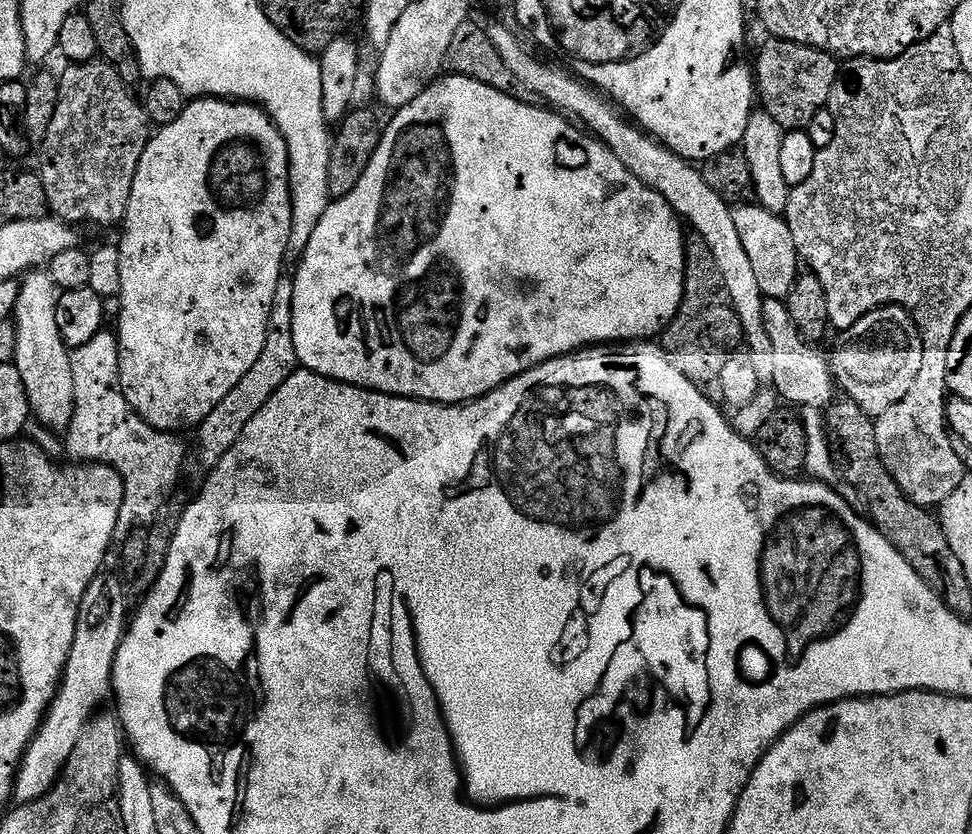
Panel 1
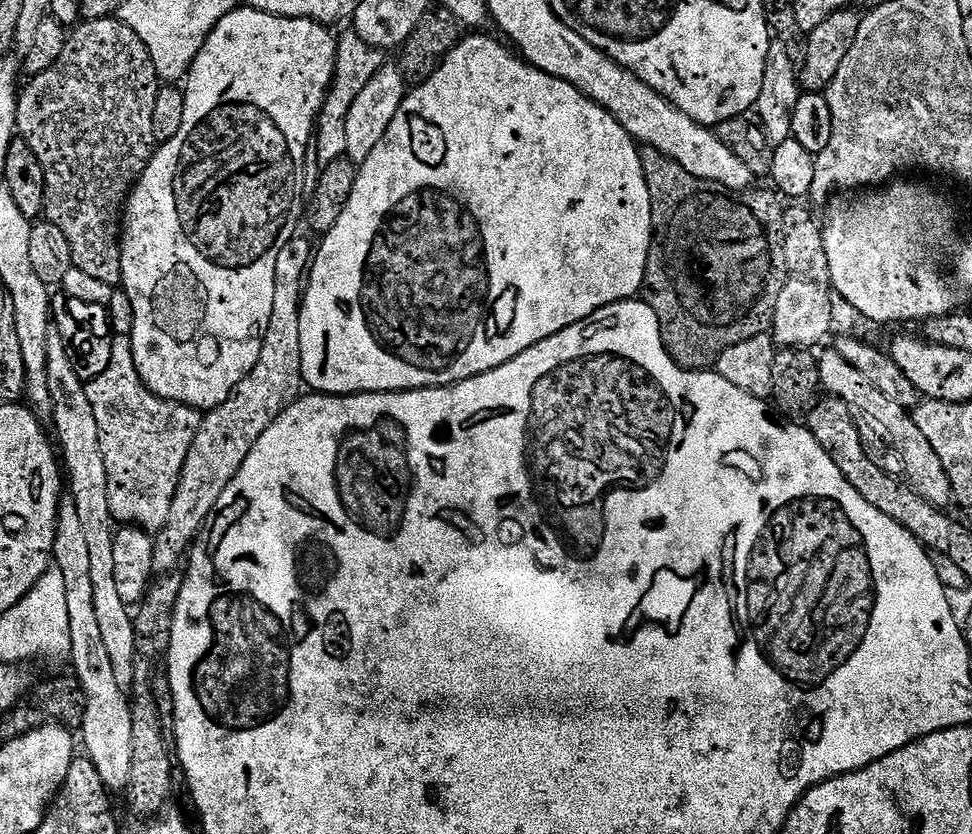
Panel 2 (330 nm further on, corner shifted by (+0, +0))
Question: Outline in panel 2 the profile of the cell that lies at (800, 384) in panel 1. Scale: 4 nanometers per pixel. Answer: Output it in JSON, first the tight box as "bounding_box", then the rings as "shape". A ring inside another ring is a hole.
{"bounding_box":[819,350,953,509],"shape":[[[834,350],[819,353],[820,387],[829,396],[836,396],[850,410],[854,422],[858,426],[858,434],[862,438],[862,446],[866,454],[886,474],[896,477],[910,485],[915,492],[922,494],[936,508],[947,509],[953,503],[950,478],[946,478],[946,470],[942,470],[942,462],[938,462],[938,454],[934,454],[934,446],[926,442],[926,434],[918,430],[912,420],[909,409],[898,406],[898,402],[890,402],[874,382],[868,381],[859,370],[854,370],[842,354]]]}

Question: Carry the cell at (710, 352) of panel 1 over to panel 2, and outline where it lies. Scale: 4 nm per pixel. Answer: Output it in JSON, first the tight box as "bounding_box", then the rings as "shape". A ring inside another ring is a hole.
{"bounding_box":[640,146,790,370],"shape":[[[647,146],[640,148],[640,161],[642,162],[642,174],[646,178],[646,186],[650,190],[650,206],[652,207],[652,245],[646,258],[646,274],[642,299],[648,304],[658,318],[658,326],[662,334],[662,342],[666,350],[672,355],[672,361],[682,368],[689,370],[715,369],[718,358],[730,350],[730,346],[738,346],[738,342],[746,342],[746,338],[758,338],[771,333],[774,322],[774,306],[778,306],[778,294],[782,294],[782,286],[790,279],[790,273],[786,266],[786,250],[784,249],[784,210],[785,205],[781,197],[775,191],[763,192],[759,186],[751,189],[749,200],[739,192],[732,192],[726,186],[715,184],[702,178],[694,178],[690,170],[682,170],[678,162],[674,162],[666,154],[659,152],[657,148]]]}

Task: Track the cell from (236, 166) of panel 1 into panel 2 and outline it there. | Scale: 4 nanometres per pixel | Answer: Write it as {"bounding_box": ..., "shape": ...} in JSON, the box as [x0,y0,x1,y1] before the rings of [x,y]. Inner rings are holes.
{"bounding_box":[120,6,337,410],"shape":[[[243,6],[233,8],[232,12],[226,14],[226,18],[222,18],[222,22],[218,22],[216,29],[206,38],[202,50],[196,56],[196,61],[194,61],[191,68],[188,69],[186,83],[182,88],[184,101],[186,102],[186,114],[182,118],[182,126],[178,129],[178,134],[174,134],[174,138],[170,138],[170,142],[166,142],[157,147],[156,151],[152,154],[152,159],[148,161],[146,170],[141,174],[140,179],[136,181],[132,191],[128,193],[128,202],[122,217],[122,239],[120,241],[122,278],[120,279],[120,284],[122,285],[122,290],[130,298],[130,306],[134,306],[134,326],[132,327],[131,334],[132,349],[134,350],[134,366],[138,370],[138,374],[142,378],[144,385],[147,386],[154,395],[161,396],[164,400],[173,400],[174,402],[185,404],[197,410],[207,410],[209,408],[222,406],[222,402],[226,402],[226,398],[230,398],[234,386],[238,386],[238,382],[242,382],[242,378],[246,378],[246,374],[250,374],[250,370],[254,370],[254,366],[258,362],[258,354],[262,354],[262,342],[266,338],[266,326],[270,326],[270,314],[274,314],[274,266],[278,262],[278,253],[282,251],[282,246],[286,246],[286,242],[290,242],[290,238],[297,235],[299,228],[296,227],[302,224],[302,217],[306,212],[304,155],[310,151],[309,145],[313,143],[316,117],[320,115],[320,111],[324,105],[324,99],[332,83],[332,75],[336,69],[337,37],[335,35],[331,36],[328,32],[331,31],[316,20],[275,16],[274,14],[266,14],[257,8],[246,8]]]}

